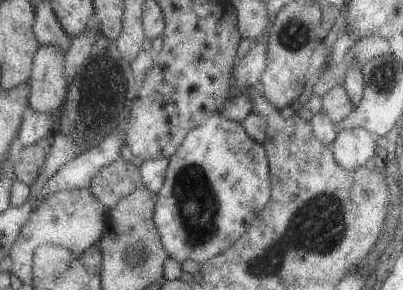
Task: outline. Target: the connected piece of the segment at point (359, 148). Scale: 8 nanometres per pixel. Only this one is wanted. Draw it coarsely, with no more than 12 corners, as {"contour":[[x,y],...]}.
{"contour":[[355,127],[339,131],[329,147],[343,169],[369,165],[373,133]]}

